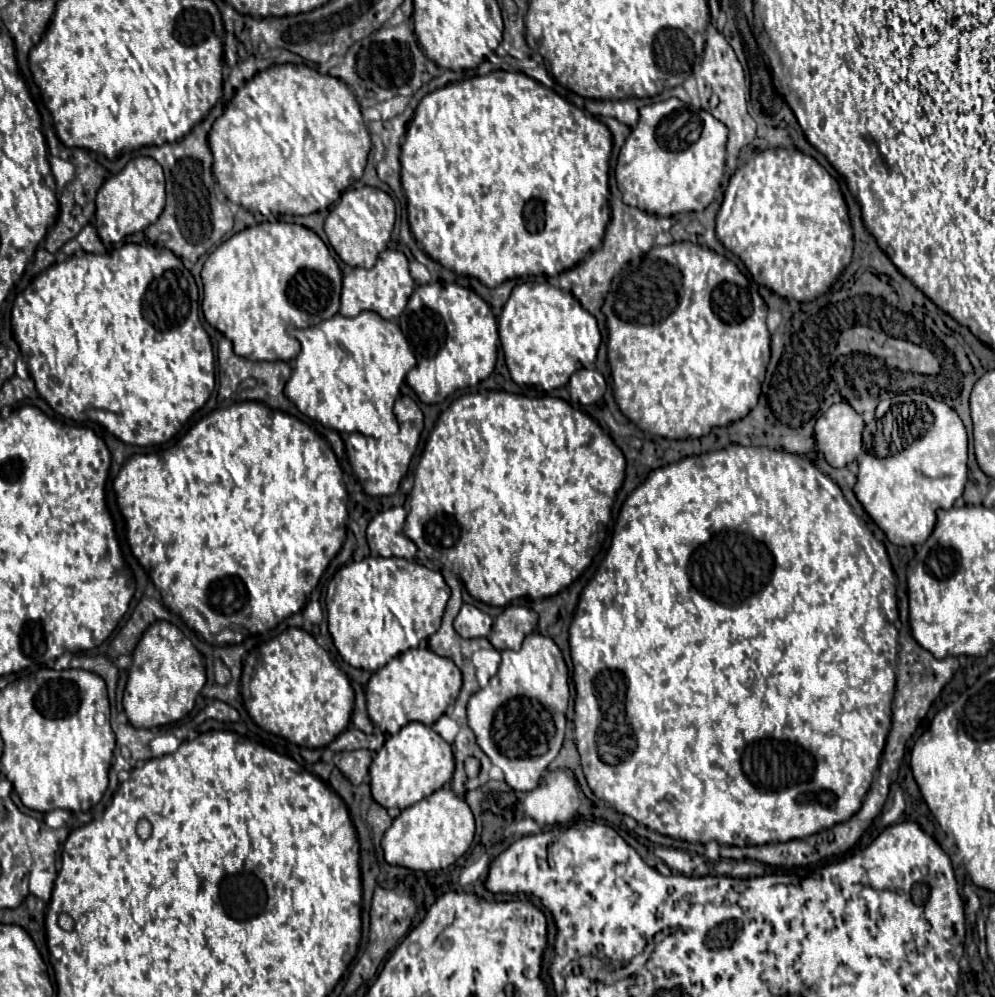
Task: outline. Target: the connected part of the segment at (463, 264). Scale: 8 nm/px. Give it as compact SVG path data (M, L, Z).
M495 70L485 76L475 76L469 80L447 84L431 94L427 94L417 110L413 120L407 126L407 138L401 148L401 183L409 198L409 226L419 242L419 246L441 266L453 270L455 274L475 276L485 286L495 288L505 280L511 278L525 278L525 276L555 276L577 262L581 262L589 252L601 246L605 226L609 222L609 158L611 158L611 132L605 124L586 111L569 104L565 98L555 94L553 90L545 88L537 80L521 74L521 72L505 72Z

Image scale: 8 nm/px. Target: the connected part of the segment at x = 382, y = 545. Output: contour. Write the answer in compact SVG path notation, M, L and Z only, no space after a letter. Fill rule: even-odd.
M389 508L377 514L367 526L367 542L371 554L375 556L399 556L411 560L417 552L415 544L403 534L407 510L405 508Z

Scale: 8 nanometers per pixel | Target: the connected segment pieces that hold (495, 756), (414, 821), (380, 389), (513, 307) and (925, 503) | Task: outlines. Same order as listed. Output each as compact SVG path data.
M539 632L529 634L519 650L503 650L501 658L503 660L495 674L499 682L489 682L487 688L481 688L471 696L467 704L467 720L477 736L477 744L481 746L481 750L491 758L493 764L503 770L505 782L513 790L527 792L539 784L539 778L547 770L549 762L561 750L567 722L565 712L569 702L569 674L557 644L549 636L543 636Z
M441 788L421 802L401 810L401 814L387 828L381 848L385 860L393 866L403 866L409 870L439 870L461 858L473 842L475 818L471 808L453 790Z
M361 312L355 318L335 314L333 318L323 320L317 326L293 330L293 336L301 342L301 352L295 358L293 374L283 392L303 414L321 422L327 428L347 434L359 432L363 436L383 438L387 434L399 432L393 404L409 368L413 368L415 364L415 356L395 322L377 316L377 312Z
M525 281L513 288L503 312L498 317L500 347L505 352L505 362L515 384L537 386L551 392L569 382L569 376L579 368L591 368L597 357L597 348L601 344L601 334L597 320L579 304L579 300L561 288L555 288L548 282Z
M899 394L895 398L879 402L875 410L875 430L863 440L863 452L859 456L857 484L853 492L863 504L867 514L885 532L889 542L897 546L923 544L935 524L935 510L949 510L953 502L963 494L967 482L967 432L957 416L945 402L933 400L929 394Z

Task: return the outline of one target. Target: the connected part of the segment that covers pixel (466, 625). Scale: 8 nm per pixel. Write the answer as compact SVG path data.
M463 604L455 618L455 630L463 638L487 636L491 630L491 624L493 624L491 616L473 604Z

